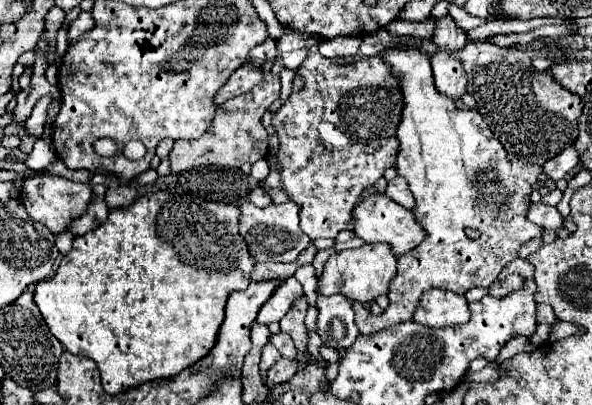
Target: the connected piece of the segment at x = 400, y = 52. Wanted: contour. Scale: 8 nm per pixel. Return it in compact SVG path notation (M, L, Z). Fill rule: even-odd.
M392 44L390 48L382 50L380 58L388 62L388 66L392 68L392 76L398 80L402 90L404 108L402 108L402 122L398 124L396 130L396 138L400 142L396 154L396 170L410 184L410 190L416 200L414 216L422 226L422 230L426 230L426 238L418 244L418 248L410 250L410 254L396 256L398 274L390 282L390 290L388 290L390 306L380 316L372 316L372 314L362 316L362 304L354 302L356 326L360 334L368 338L374 336L374 332L412 320L422 294L430 288L444 288L458 294L466 294L470 288L476 286L488 288L498 278L500 270L518 258L518 250L534 238L540 240L544 232L542 228L538 228L534 222L526 218L530 208L530 202L526 198L530 196L534 184L538 182L538 174L542 172L542 168L522 162L516 156L508 154L506 148L498 142L498 138L494 138L488 124L478 112L460 110L454 104L454 100L446 98L446 94L440 94L434 86L430 58L426 52L418 50L418 46ZM466 228L480 230L480 240L468 238L464 232Z

